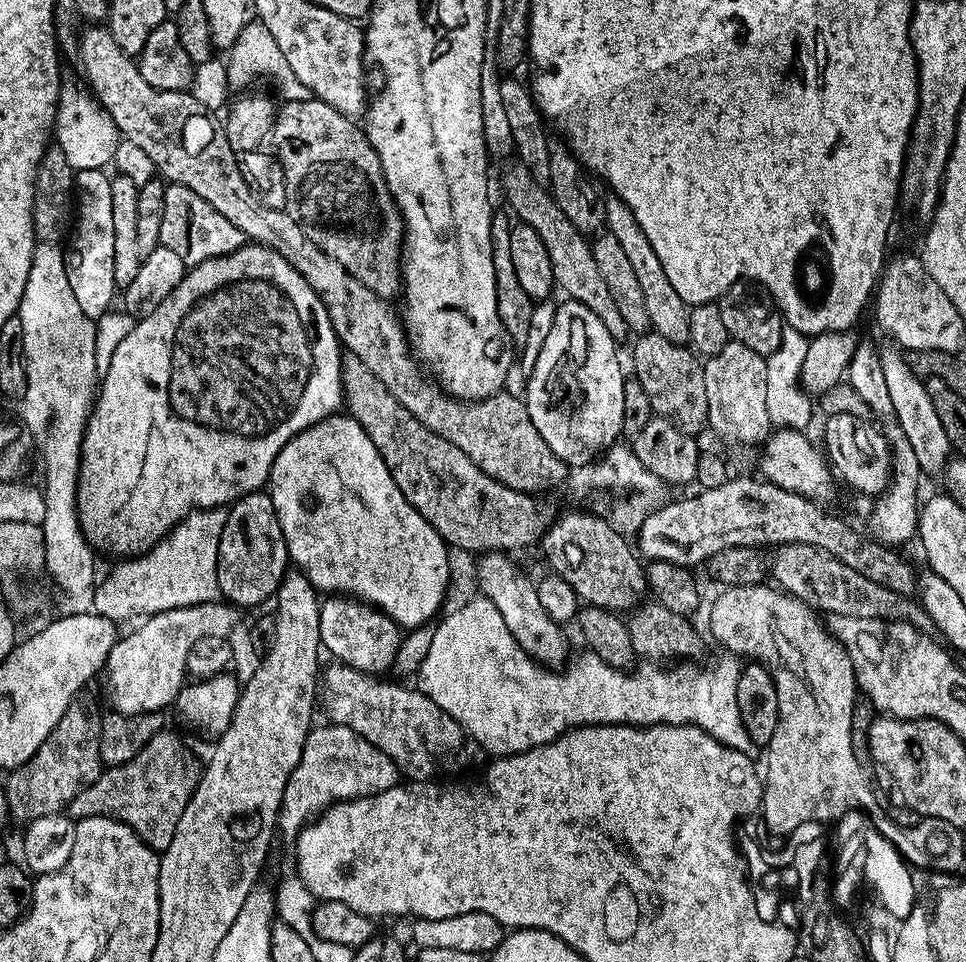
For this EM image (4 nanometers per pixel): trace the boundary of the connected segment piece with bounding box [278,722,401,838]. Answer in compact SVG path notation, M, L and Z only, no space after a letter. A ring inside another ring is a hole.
M324 722L321 728L320 725L313 727L306 738L302 758L298 762L298 766L294 766L294 770L286 782L286 790L282 794L278 821L279 835L295 838L300 835L305 824L315 820L320 813L332 807L333 804L341 800L357 800L359 796L373 796L379 792L385 792L397 787L400 779L401 774L396 769L396 763L386 754L382 754L382 750L378 750L378 746L374 746L370 742L366 742L366 738L354 734L354 730L331 722Z

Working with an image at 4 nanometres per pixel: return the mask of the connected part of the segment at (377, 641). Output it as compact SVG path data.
M332 594L320 605L320 642L325 653L328 652L339 663L349 664L359 672L384 674L396 662L400 649L402 629L384 612L371 604L343 594Z

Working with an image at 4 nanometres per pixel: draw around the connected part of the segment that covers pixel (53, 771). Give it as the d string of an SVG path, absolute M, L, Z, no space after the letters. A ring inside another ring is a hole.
M80 694L66 707L61 721L54 726L37 752L24 765L7 773L3 781L8 815L27 826L34 818L63 813L68 804L86 786L90 786L102 771L100 762L100 722L102 711L87 694Z

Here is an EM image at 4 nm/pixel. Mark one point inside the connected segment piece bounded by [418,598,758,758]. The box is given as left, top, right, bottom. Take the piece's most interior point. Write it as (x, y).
(475, 669)

